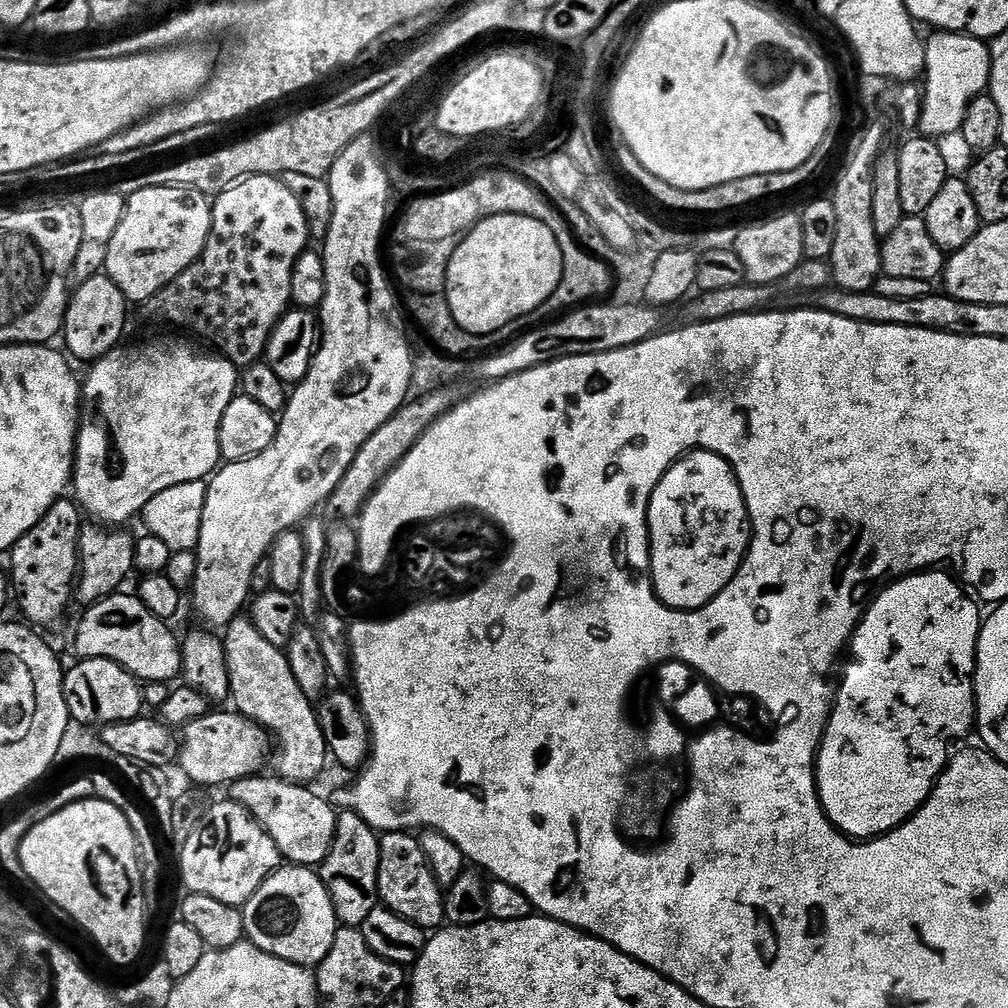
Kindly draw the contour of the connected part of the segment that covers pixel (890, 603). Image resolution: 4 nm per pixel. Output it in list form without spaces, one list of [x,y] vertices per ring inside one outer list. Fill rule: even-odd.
[[[944,570],[913,572],[911,576],[893,579],[887,586],[881,587],[875,593],[871,603],[865,607],[864,617],[860,620],[856,631],[852,633],[850,651],[847,653],[848,665],[840,676],[840,684],[838,680],[832,707],[828,713],[828,724],[824,727],[824,737],[820,739],[820,750],[816,753],[816,792],[820,796],[820,804],[828,815],[828,821],[845,836],[857,842],[871,842],[877,836],[892,832],[899,824],[905,824],[930,798],[936,779],[948,767],[950,759],[948,747],[955,740],[962,739],[968,731],[973,731],[976,723],[976,685],[974,683],[976,647],[982,623],[982,611],[980,612],[979,607],[981,608],[981,605],[969,595],[963,583],[955,575]]]

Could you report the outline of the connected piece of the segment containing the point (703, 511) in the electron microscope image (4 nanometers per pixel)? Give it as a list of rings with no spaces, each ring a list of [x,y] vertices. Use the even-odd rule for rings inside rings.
[[[699,450],[689,452],[688,455],[680,457],[668,469],[666,475],[658,482],[656,489],[652,491],[652,497],[648,503],[648,566],[652,578],[652,589],[667,608],[674,608],[677,612],[693,612],[695,608],[704,608],[736,577],[736,571],[739,570],[741,562],[744,561],[744,555],[748,552],[749,539],[748,511],[746,510],[744,495],[734,470],[722,457],[713,452],[702,452]]]

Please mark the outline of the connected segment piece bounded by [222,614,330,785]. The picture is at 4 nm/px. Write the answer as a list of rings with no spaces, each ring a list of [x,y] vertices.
[[[241,614],[227,624],[223,629],[224,653],[226,666],[230,674],[230,704],[235,711],[247,720],[259,725],[274,741],[274,764],[276,760],[275,775],[282,780],[289,780],[294,784],[307,785],[324,768],[324,763],[329,763],[330,753],[328,744],[320,729],[320,722],[316,718],[316,708],[313,701],[301,691],[294,682],[294,674],[290,671],[290,662],[287,655],[278,647],[270,646],[262,634],[252,625],[247,615]]]

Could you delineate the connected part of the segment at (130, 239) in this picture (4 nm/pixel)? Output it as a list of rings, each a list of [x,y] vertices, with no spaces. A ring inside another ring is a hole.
[[[143,188],[127,197],[122,222],[110,238],[104,272],[129,302],[147,302],[200,257],[210,238],[212,200],[196,188]]]

